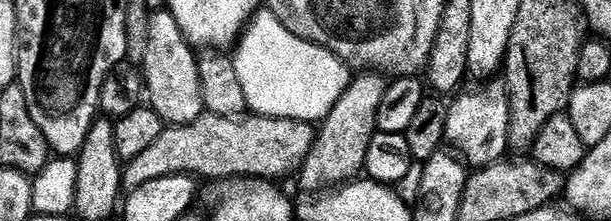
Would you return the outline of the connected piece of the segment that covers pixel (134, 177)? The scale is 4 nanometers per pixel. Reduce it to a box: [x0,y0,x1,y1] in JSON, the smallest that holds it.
[122,112,315,193]

